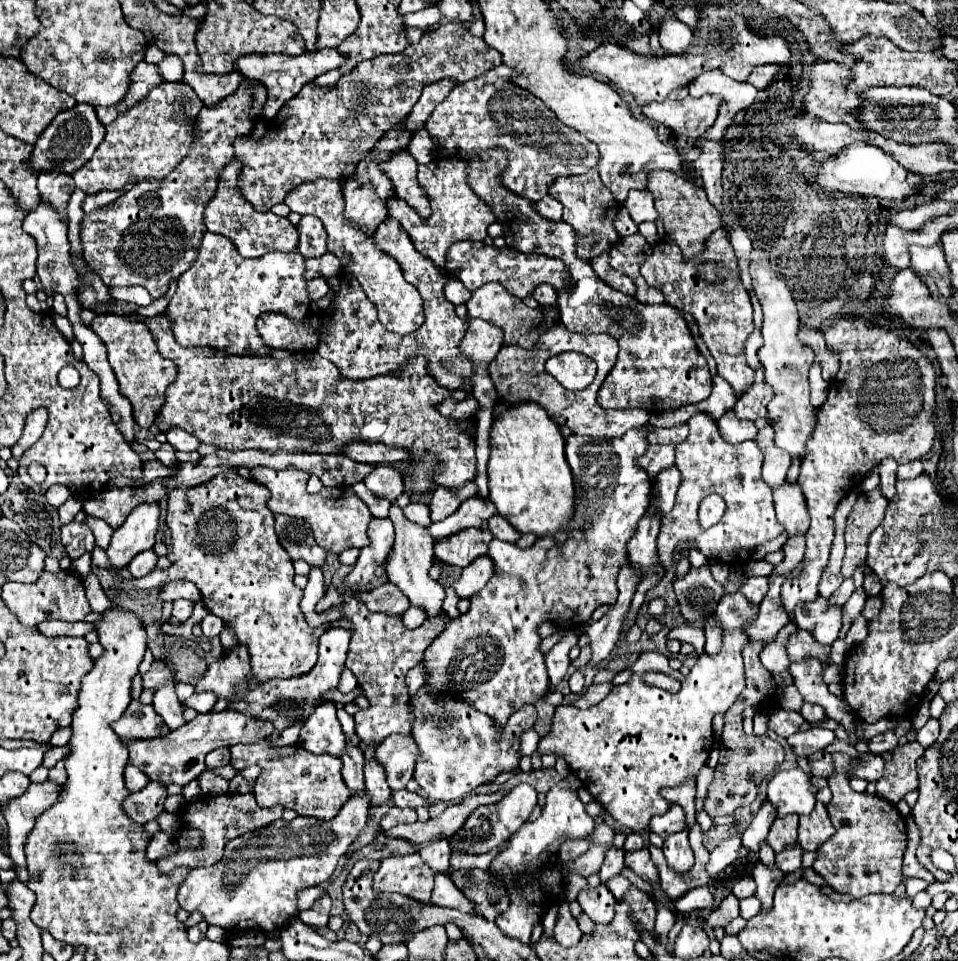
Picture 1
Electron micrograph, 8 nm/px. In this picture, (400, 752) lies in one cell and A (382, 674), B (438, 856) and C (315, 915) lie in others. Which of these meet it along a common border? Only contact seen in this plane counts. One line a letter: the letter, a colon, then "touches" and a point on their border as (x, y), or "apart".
A: touches (391, 735)
B: apart
C: apart

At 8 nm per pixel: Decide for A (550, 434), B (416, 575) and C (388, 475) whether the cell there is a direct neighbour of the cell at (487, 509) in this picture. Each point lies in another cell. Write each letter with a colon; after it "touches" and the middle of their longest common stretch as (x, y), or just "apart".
A: touches (493, 504)
B: touches (428, 533)
C: apart

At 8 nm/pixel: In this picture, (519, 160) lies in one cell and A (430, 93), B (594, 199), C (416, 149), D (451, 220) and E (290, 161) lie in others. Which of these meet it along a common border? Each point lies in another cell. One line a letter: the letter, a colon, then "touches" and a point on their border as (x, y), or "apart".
A: touches (440, 102)
B: touches (568, 176)
C: touches (430, 136)
D: touches (456, 158)
E: touches (481, 74)

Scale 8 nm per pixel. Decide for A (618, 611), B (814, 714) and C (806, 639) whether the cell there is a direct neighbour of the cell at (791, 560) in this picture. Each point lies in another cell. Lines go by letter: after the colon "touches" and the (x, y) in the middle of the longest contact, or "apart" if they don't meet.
A: apart
B: apart
C: apart

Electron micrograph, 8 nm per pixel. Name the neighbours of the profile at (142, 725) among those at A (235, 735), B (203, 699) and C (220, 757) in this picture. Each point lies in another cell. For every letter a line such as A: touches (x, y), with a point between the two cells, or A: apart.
A: touches (148, 738)
B: apart
C: apart

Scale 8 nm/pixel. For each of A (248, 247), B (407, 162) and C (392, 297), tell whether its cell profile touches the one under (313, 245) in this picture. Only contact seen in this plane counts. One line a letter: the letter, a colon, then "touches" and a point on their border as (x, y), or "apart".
A: touches (299, 237)
B: apart
C: touches (323, 227)

